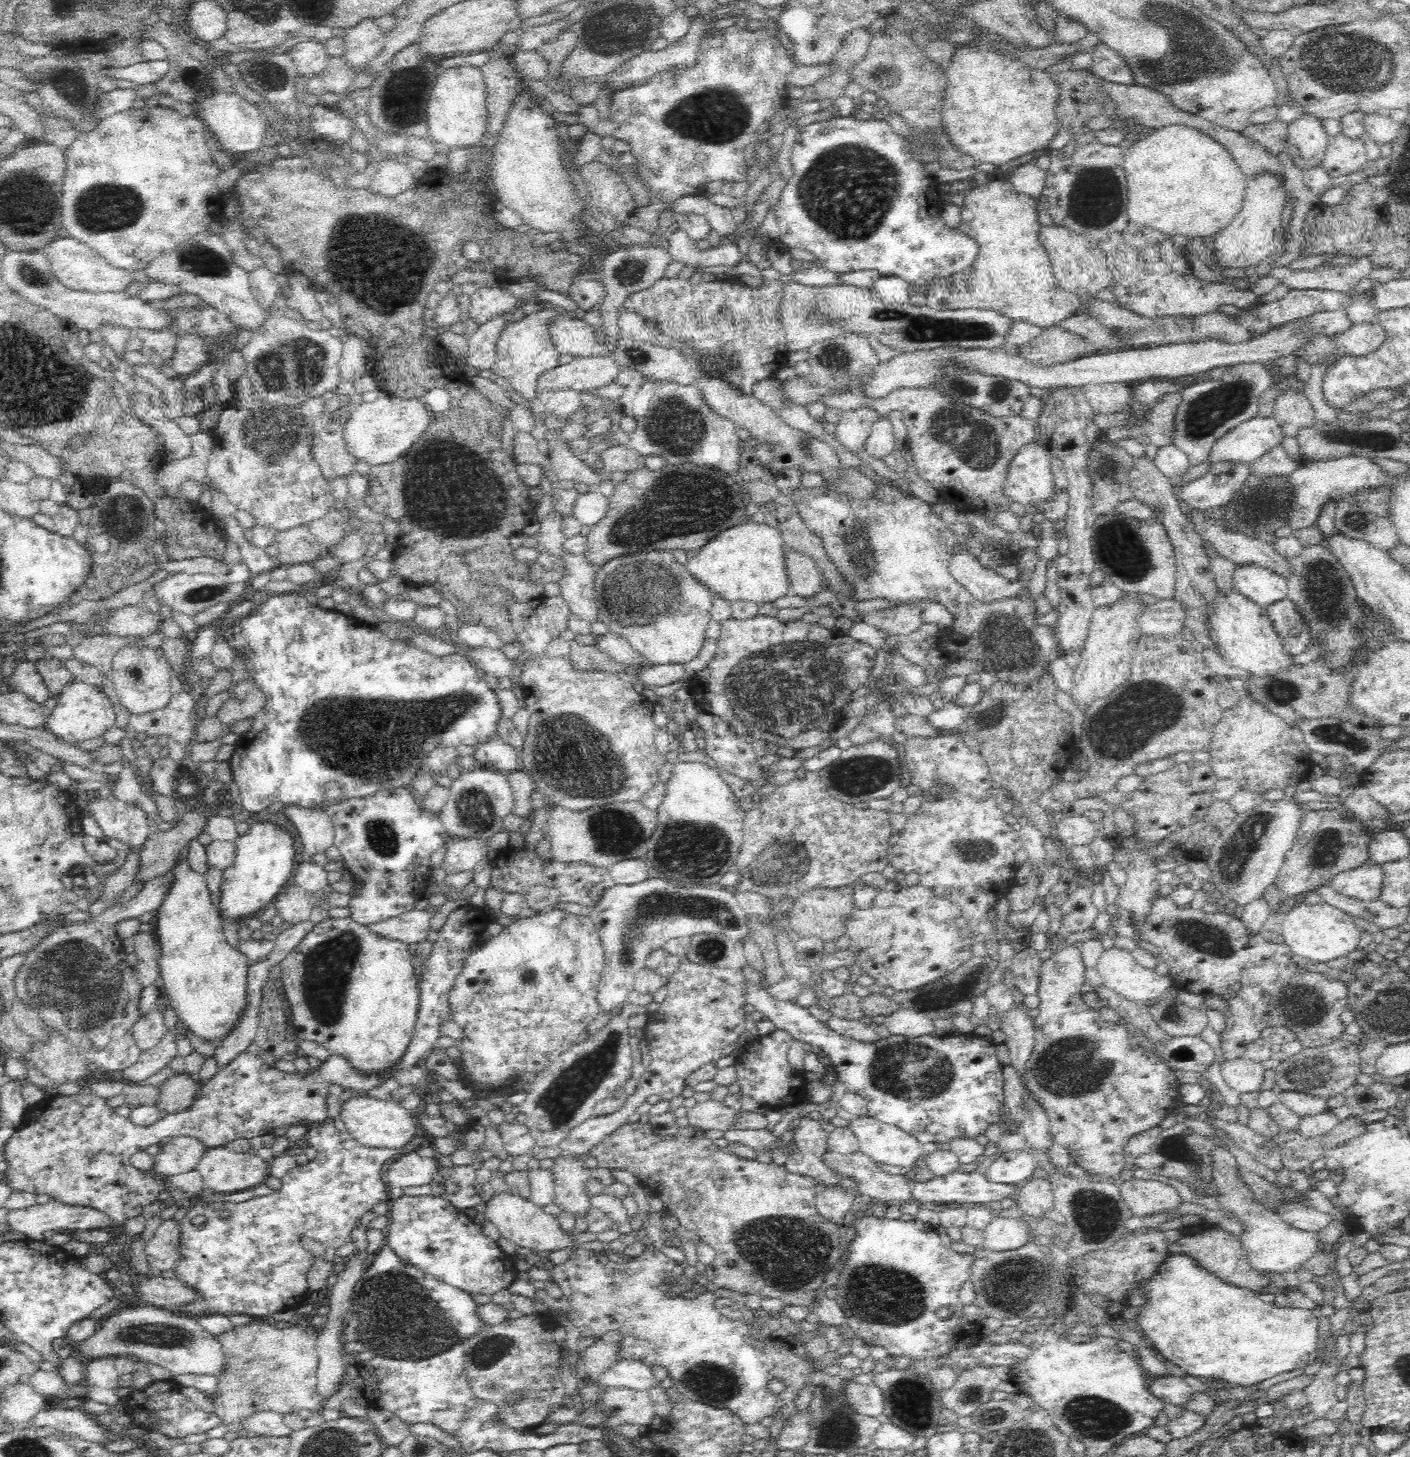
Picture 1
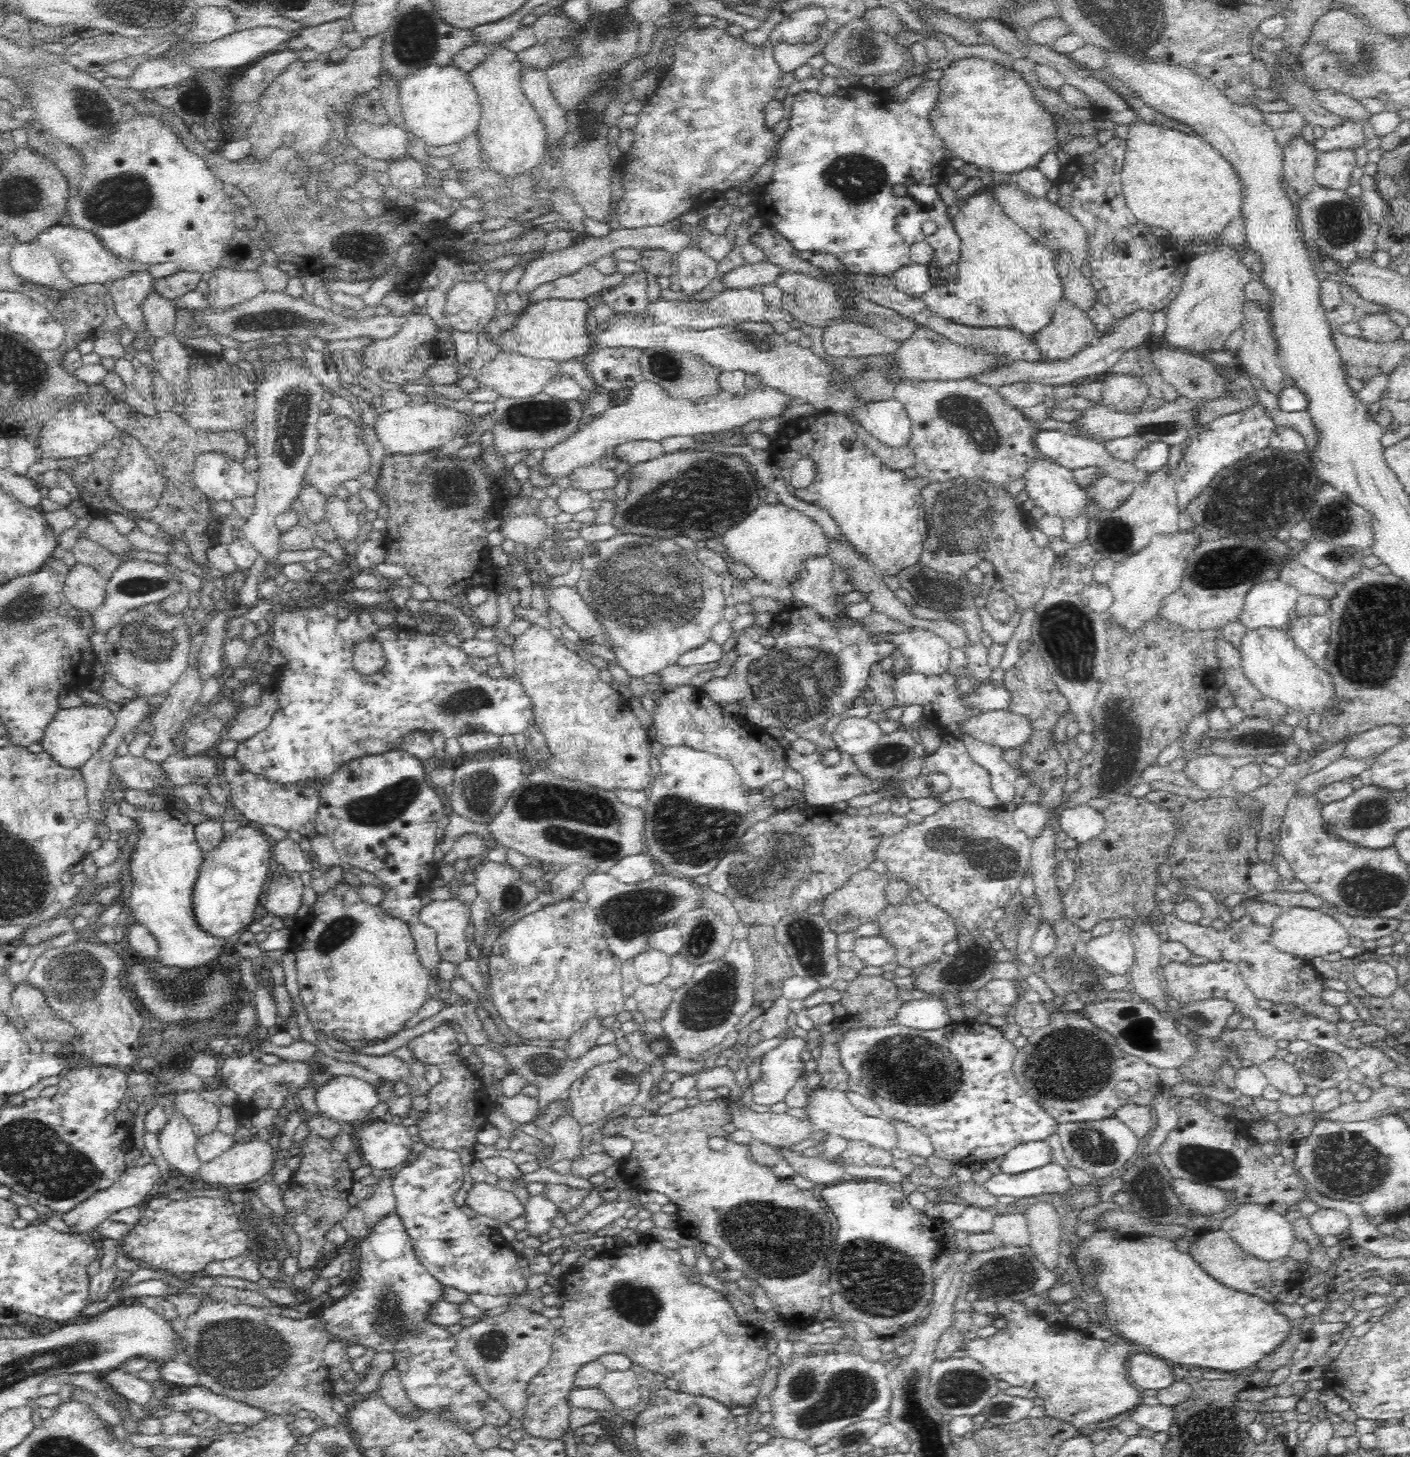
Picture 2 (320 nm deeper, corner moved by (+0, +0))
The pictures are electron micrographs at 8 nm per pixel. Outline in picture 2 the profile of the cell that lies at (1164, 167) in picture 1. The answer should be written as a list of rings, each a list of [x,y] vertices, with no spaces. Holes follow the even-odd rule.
[[[1142,121],[1129,125],[1121,187],[1127,207],[1142,224],[1166,230],[1175,245],[1186,248],[1195,241],[1211,241],[1214,234],[1224,230],[1241,214],[1244,201],[1244,183],[1240,173],[1222,154],[1218,154],[1212,143],[1198,134],[1188,136],[1179,130]]]

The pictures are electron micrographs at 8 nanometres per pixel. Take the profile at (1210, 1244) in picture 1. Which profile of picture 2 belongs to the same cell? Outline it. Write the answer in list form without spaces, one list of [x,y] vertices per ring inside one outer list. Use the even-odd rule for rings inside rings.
[[[1222,1229],[1206,1232],[1200,1236],[1190,1245],[1189,1254],[1214,1280],[1228,1288],[1260,1296],[1272,1304],[1280,1292],[1300,1287],[1303,1277],[1303,1272],[1298,1269],[1298,1263],[1290,1256],[1275,1262],[1260,1261],[1245,1254],[1238,1243]]]

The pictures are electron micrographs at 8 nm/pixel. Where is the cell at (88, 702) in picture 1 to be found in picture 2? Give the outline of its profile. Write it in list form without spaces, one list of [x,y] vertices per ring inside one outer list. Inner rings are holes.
[[[92,704],[59,709],[44,730],[40,743],[43,750],[52,755],[52,759],[58,761],[60,765],[80,769],[102,746],[104,739],[115,727],[116,721],[116,712],[104,708],[104,705]]]

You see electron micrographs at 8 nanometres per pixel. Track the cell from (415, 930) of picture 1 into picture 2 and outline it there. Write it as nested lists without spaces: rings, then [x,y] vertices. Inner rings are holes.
[[[457,898],[436,900],[419,910],[419,921],[436,934],[441,960],[457,966],[469,958],[466,928],[470,924],[470,906]]]

